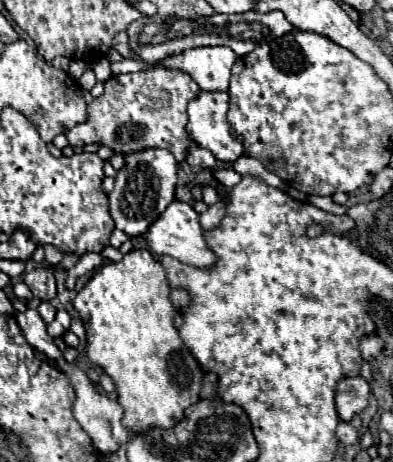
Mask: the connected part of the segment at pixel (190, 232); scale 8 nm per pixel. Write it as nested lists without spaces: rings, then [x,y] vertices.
[[[174,200],[166,212],[148,228],[148,232],[144,234],[144,238],[148,240],[150,248],[156,252],[156,254],[168,254],[188,266],[196,266],[196,268],[210,268],[214,266],[214,262],[218,260],[216,254],[208,248],[206,244],[206,238],[204,238],[204,230],[198,222],[198,212],[184,204],[184,202],[178,202]]]

